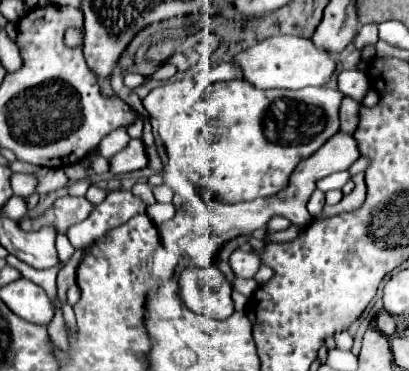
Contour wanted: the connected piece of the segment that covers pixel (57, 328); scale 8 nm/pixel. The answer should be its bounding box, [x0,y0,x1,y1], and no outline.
[48,298,69,352]

